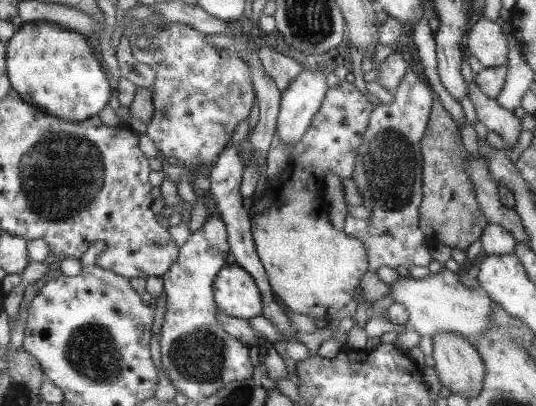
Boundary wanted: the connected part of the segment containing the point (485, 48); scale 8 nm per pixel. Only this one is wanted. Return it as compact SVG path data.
M480 18L467 34L467 52L485 68L506 66L509 52L507 37L501 32L501 26Z

